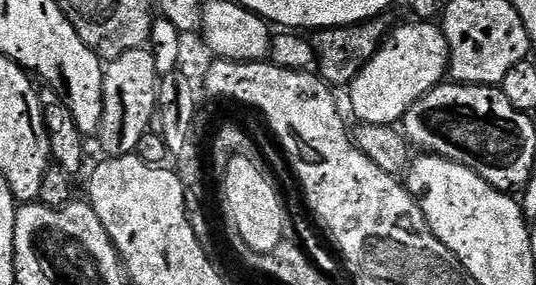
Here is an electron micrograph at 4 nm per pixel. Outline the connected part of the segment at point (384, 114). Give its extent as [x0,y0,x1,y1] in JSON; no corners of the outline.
[348,22,449,125]

